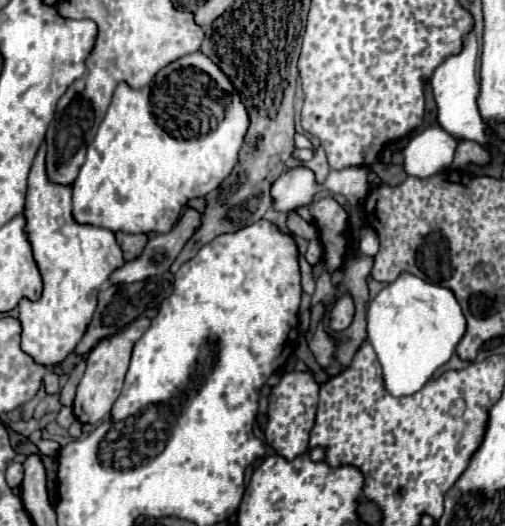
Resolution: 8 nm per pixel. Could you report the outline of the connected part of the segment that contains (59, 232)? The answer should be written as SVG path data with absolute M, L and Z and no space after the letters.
M46 143L38 149L34 165L28 177L26 195L26 231L32 243L34 259L42 273L42 295L36 301L22 299L20 323L22 323L22 349L38 363L52 367L58 365L84 337L86 327L96 309L98 287L124 265L122 249L114 239L114 233L104 227L82 225L72 217L72 185L52 185L44 173Z

